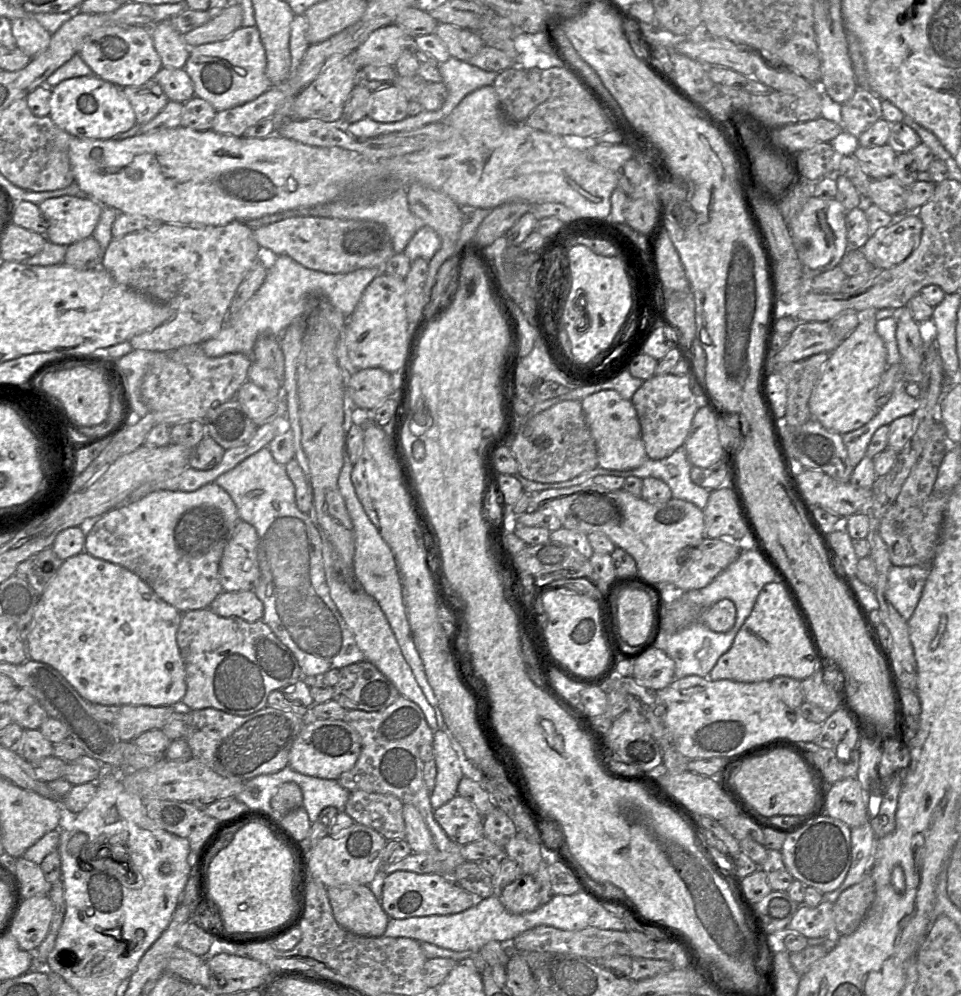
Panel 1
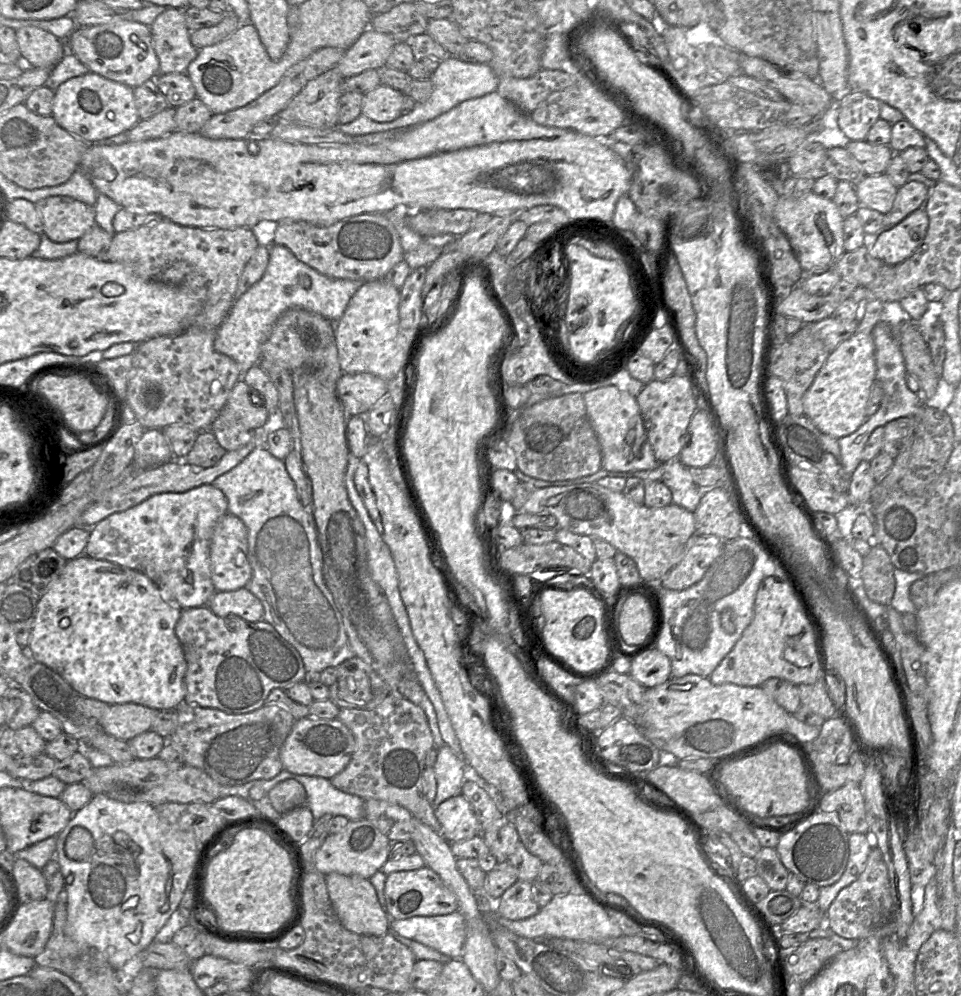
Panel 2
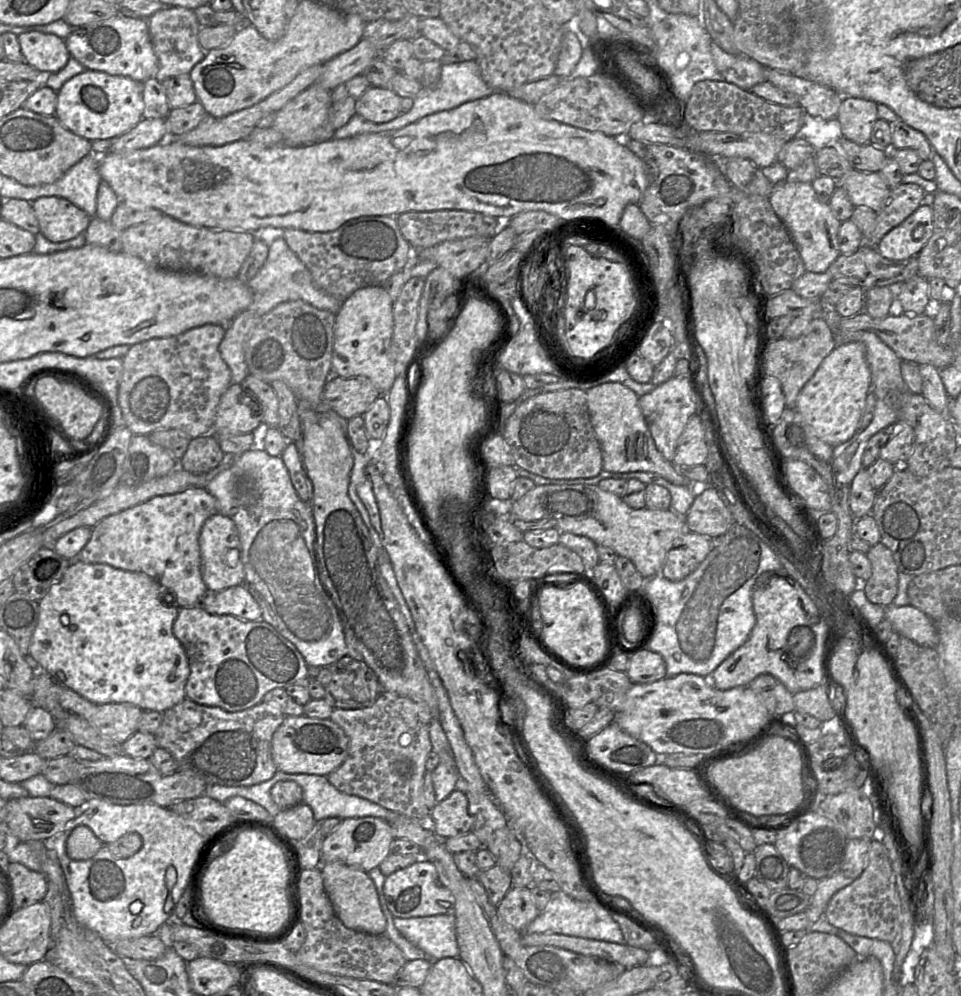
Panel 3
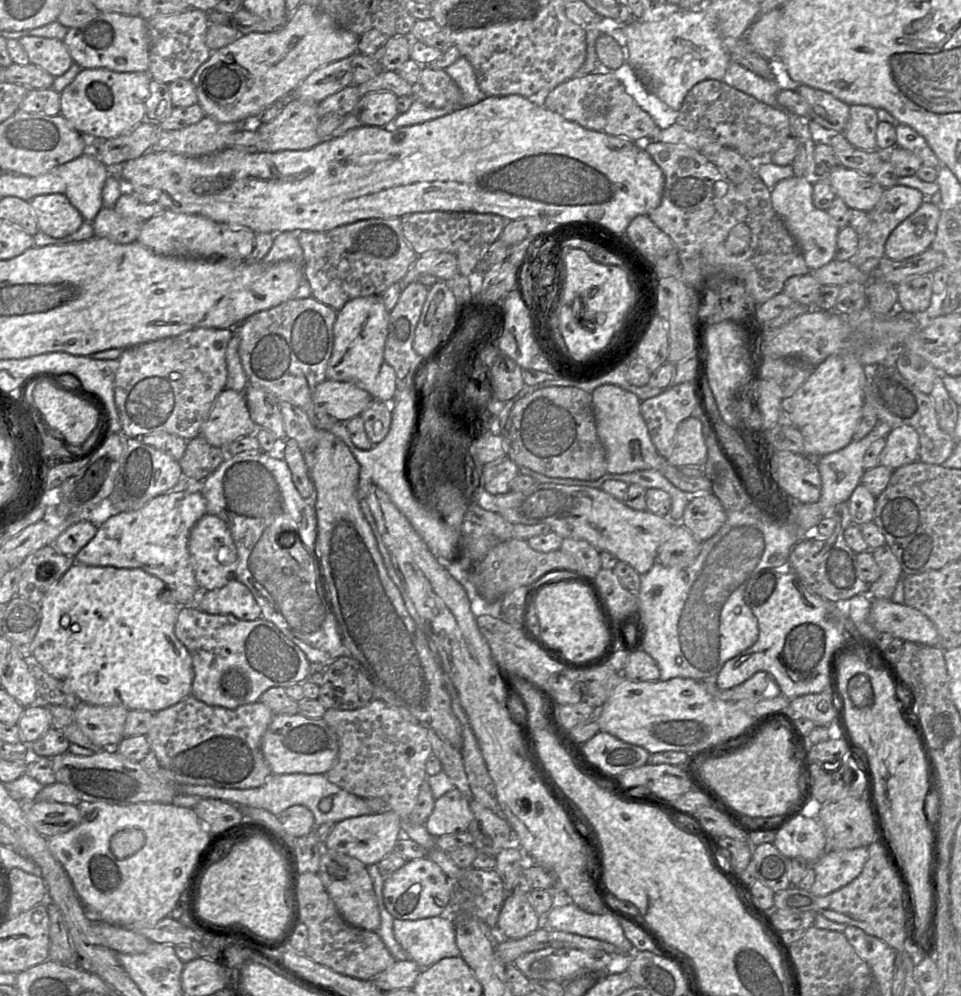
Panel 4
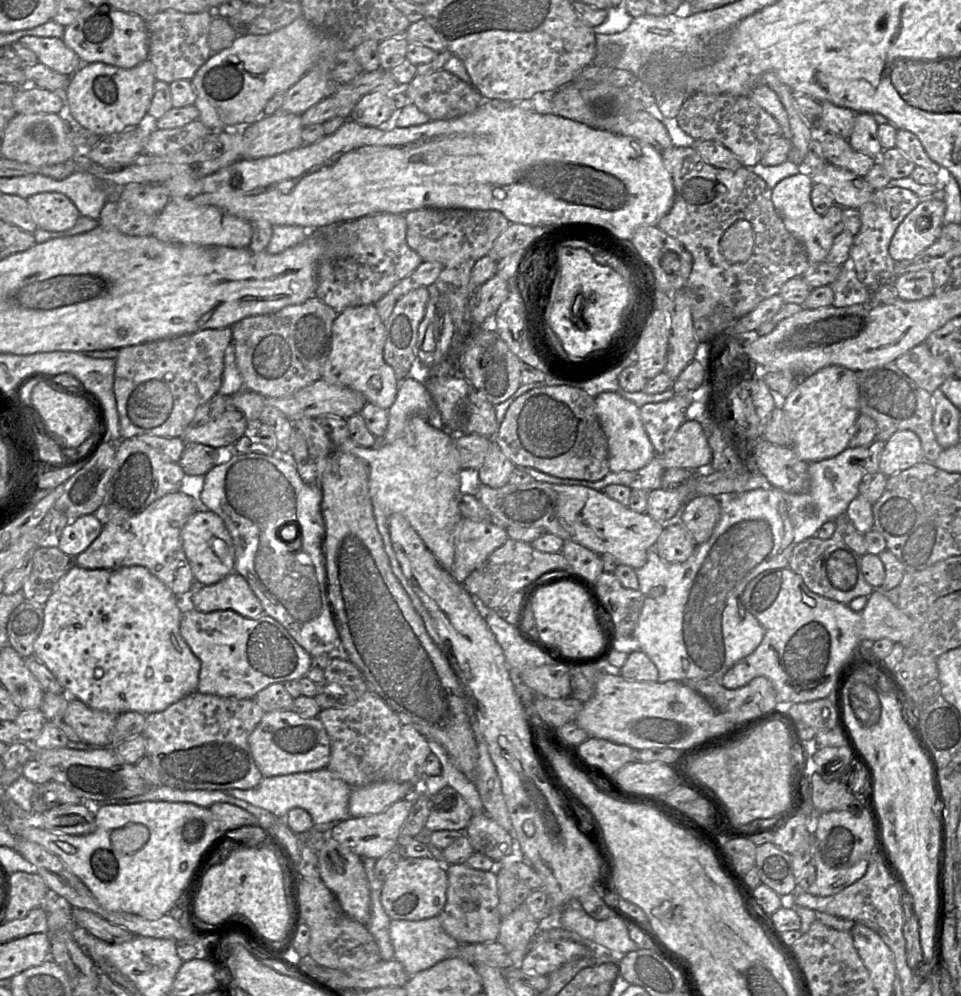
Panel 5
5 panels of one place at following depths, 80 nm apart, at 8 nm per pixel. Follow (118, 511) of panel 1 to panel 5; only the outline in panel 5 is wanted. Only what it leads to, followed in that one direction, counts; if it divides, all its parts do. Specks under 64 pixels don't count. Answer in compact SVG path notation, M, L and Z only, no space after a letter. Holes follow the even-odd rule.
M178 490L153 501L137 514L104 519L99 536L86 550L75 557L75 564L86 569L143 566L163 582L174 595L184 594L191 589L195 580L183 550L181 531L198 508L198 500Z

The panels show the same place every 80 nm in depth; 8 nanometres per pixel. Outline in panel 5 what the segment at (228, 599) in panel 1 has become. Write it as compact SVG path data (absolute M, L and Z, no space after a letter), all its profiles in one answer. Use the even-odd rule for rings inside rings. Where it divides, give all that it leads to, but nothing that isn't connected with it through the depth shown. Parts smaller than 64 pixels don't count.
M234 571L215 584L201 587L192 600L194 609L201 612L232 610L246 618L259 618L264 613L249 584Z

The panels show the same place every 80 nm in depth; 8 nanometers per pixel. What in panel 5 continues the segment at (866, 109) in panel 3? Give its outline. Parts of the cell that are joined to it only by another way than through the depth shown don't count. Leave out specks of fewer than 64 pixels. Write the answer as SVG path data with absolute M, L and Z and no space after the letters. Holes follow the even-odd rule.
M856 113L855 123L848 142L858 152L870 157L879 158L883 152L878 133L878 124L870 113Z

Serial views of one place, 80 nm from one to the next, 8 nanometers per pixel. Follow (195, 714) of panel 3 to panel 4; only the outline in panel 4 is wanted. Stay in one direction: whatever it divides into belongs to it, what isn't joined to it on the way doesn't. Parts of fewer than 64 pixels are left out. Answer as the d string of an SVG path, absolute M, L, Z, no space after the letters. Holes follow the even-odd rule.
M190 695L154 713L153 725L146 736L160 766L171 775L175 784L250 789L264 784L272 774L262 753L262 738L274 716L272 710L259 701L227 709L209 706Z

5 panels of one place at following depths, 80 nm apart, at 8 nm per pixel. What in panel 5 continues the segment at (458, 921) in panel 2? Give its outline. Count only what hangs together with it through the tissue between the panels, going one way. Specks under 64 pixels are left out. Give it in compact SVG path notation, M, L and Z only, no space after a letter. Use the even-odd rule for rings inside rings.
M439 917L418 921L391 920L389 934L394 950L394 959L400 962L409 977L431 968L435 964L454 957L459 943L442 928Z

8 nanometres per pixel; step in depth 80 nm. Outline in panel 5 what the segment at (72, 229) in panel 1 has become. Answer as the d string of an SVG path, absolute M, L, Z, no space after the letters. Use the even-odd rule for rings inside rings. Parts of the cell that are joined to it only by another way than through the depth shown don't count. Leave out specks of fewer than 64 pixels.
M43 192L26 199L36 225L47 232L62 232L71 229L80 214L72 201L59 192Z

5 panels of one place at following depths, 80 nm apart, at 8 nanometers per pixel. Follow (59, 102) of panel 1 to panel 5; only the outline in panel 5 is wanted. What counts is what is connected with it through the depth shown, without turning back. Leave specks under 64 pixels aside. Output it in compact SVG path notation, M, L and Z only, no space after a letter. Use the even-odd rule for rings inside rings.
M149 59L131 69L104 63L83 64L65 90L68 116L99 137L137 127L148 112L154 95L155 67Z

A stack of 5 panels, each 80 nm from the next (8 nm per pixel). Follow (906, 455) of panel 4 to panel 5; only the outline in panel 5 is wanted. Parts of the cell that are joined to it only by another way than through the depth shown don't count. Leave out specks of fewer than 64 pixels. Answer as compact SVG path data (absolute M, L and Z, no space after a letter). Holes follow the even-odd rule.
M901 430L886 441L879 458L879 471L890 477L924 460L917 434L910 430Z

